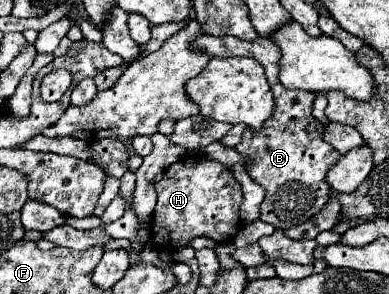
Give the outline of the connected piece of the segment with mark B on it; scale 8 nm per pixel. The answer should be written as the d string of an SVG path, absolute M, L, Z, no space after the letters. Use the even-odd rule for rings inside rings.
M282 84L272 86L274 94L274 112L264 122L264 128L254 132L246 130L242 142L236 150L248 156L248 174L254 182L264 186L266 198L260 206L260 220L268 222L280 230L288 230L310 220L318 214L324 204L330 200L330 186L324 182L326 172L334 162L338 162L338 150L334 150L328 142L322 142L322 124L312 116L312 104L316 94L306 90L288 90ZM302 122L314 122L314 134L306 132Z

